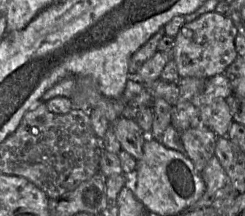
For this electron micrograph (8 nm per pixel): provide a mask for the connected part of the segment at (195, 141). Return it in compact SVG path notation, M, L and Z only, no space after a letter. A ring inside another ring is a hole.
M206 126L192 127L180 133L185 155L192 161L199 173L202 172L207 161L214 155L217 137Z

